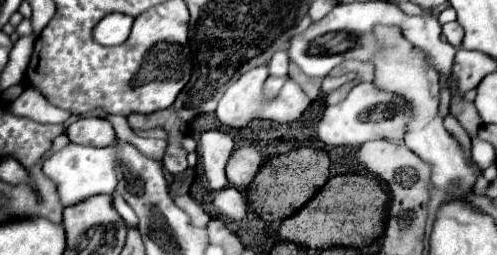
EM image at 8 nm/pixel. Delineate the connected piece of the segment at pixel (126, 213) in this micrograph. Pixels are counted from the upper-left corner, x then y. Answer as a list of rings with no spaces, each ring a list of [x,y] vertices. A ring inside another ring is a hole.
[[[114,193],[112,197],[114,197],[114,209],[120,213],[120,217],[122,217],[130,227],[132,227],[132,225],[136,227],[136,225],[138,225],[138,217],[132,213],[132,209],[122,203],[122,197],[118,197],[118,193]]]

